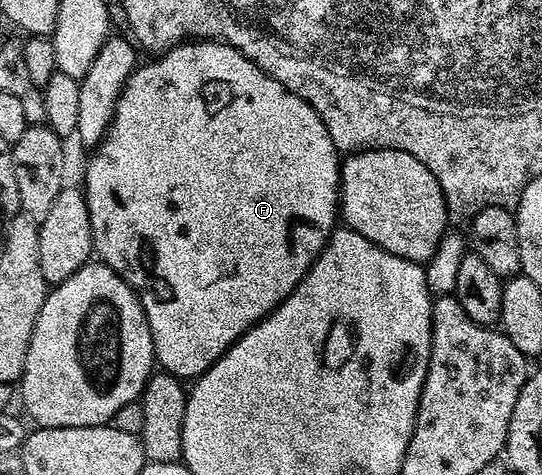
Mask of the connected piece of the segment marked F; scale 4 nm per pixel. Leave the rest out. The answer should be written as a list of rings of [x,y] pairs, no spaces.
[[[201,38],[196,42],[176,45],[153,58],[150,64],[144,64],[134,68],[121,97],[117,99],[117,112],[103,144],[105,172],[101,172],[99,161],[91,161],[89,185],[84,185],[83,191],[89,201],[96,255],[108,268],[121,273],[121,277],[132,286],[143,311],[149,308],[149,300],[145,300],[141,284],[203,284],[203,328],[167,328],[167,366],[164,371],[178,378],[196,378],[202,376],[242,334],[283,303],[317,263],[318,256],[324,252],[331,233],[339,224],[343,160],[317,111],[299,98],[299,94],[291,94],[287,86],[275,82],[275,78],[259,70],[255,62],[227,43]]]

